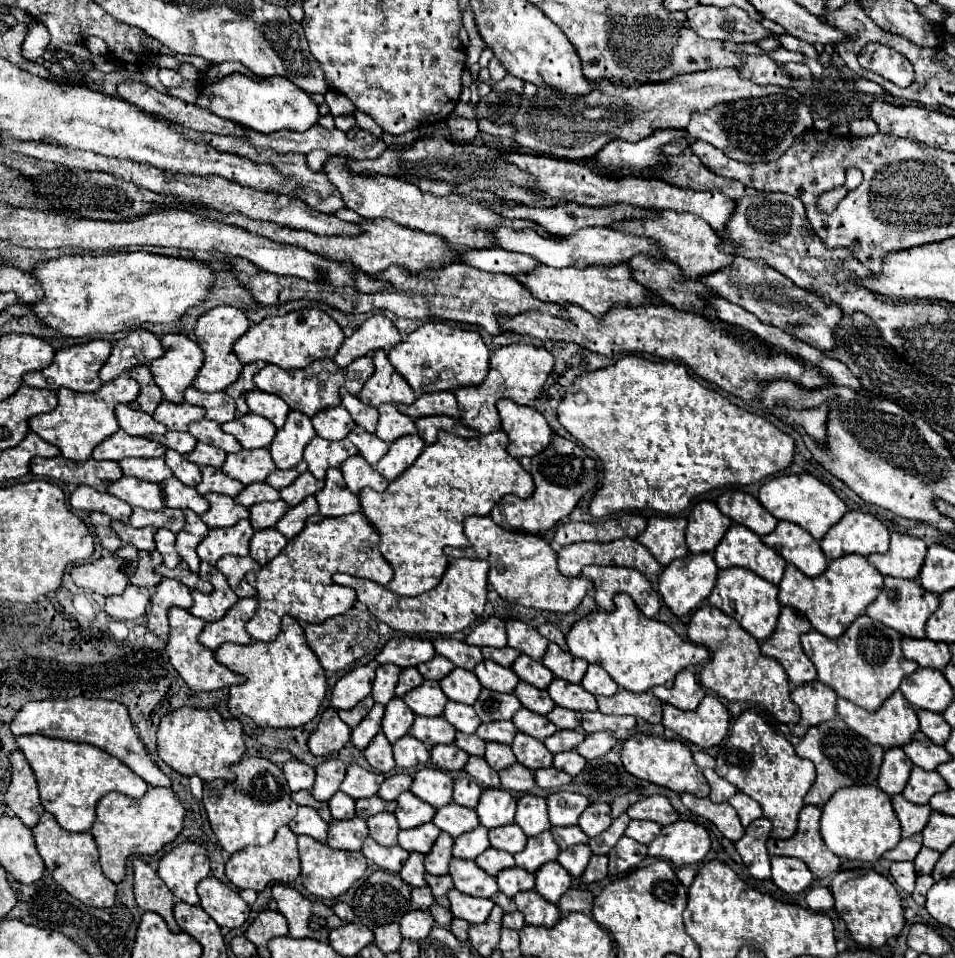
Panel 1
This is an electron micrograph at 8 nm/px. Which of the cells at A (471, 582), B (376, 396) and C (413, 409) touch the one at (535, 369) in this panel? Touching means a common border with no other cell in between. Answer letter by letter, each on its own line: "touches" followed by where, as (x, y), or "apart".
A: apart
B: apart
C: touches (457, 406)

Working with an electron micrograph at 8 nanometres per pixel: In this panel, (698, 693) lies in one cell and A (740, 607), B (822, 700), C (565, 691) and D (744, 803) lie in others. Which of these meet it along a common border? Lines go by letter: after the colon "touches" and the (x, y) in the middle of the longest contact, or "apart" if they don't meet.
A: apart
B: apart
C: apart
D: apart

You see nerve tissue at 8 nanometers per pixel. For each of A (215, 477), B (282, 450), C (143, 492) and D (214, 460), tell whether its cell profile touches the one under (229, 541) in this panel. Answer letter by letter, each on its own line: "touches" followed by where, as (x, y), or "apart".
A: apart
B: apart
C: apart
D: apart

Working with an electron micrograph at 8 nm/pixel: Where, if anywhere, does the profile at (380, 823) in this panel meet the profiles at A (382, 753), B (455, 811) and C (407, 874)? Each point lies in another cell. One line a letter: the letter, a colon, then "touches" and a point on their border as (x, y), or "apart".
A: apart
B: apart
C: apart

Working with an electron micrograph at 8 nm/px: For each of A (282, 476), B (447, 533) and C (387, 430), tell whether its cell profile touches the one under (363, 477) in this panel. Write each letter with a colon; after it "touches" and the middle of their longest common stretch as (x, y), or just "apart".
A: apart
B: touches (373, 489)
C: apart

